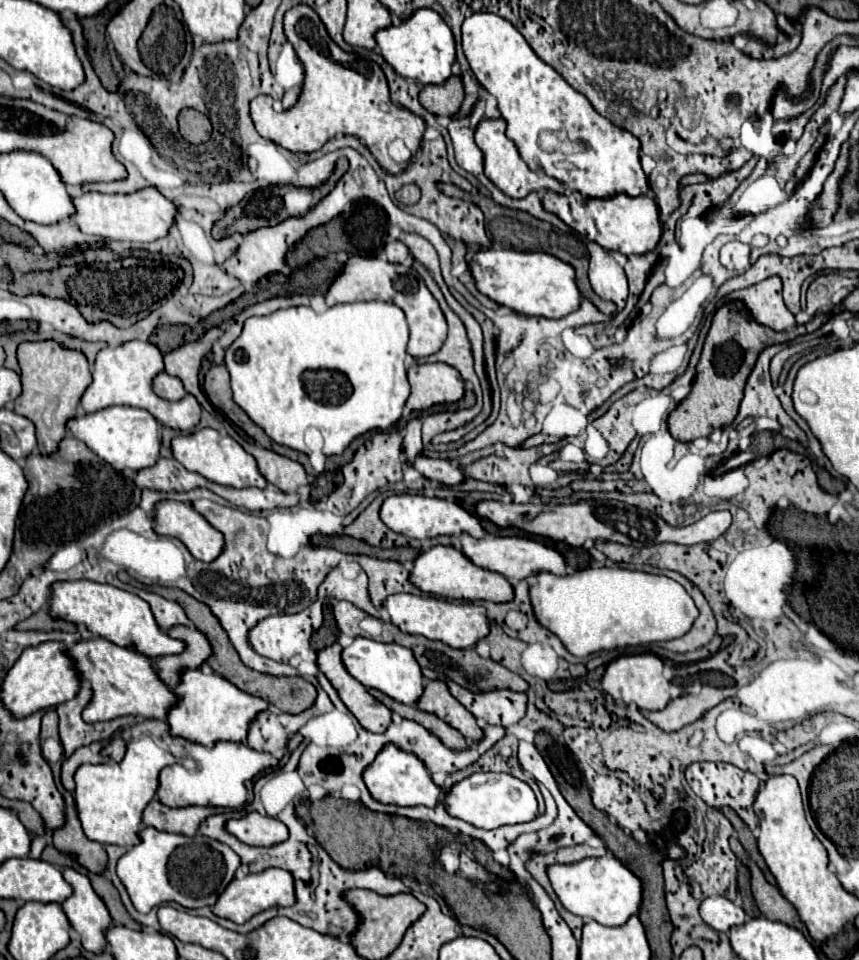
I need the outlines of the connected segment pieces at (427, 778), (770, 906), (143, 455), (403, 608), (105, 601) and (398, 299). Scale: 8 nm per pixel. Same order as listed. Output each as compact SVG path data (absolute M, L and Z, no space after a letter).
M386 744L376 760L366 768L364 782L372 794L382 804L396 804L396 806L428 806L434 808L438 804L438 798L442 794L442 788L432 780L430 770L424 766L424 762L412 754L404 752L396 744Z
M732 838L730 840L730 848L738 856L738 860L750 868L750 874L752 874L752 878L750 878L750 882L752 882L752 894L756 898L756 904L758 904L760 912L768 920L778 920L778 922L784 922L788 926L800 924L796 908L782 896L782 892L776 886L772 886L772 884L766 882L762 870L748 858L746 850L742 848L742 844Z
M110 406L94 414L86 414L68 422L72 436L82 440L92 452L106 460L116 470L140 470L156 464L160 456L160 432L156 418L140 408Z
M392 594L384 600L384 608L390 614L390 622L402 632L418 634L430 640L440 640L452 648L472 648L478 640L488 636L486 610L480 604L450 602L434 596L414 596L414 594Z
M74 580L74 582L56 582L52 586L50 612L54 618L62 618L74 624L86 624L90 632L118 644L118 646L134 646L138 652L146 656L168 656L184 652L186 644L182 640L170 638L156 622L150 604L142 600L138 594L114 588L110 584L98 584L90 580Z
M350 256L350 260L344 264L342 274L338 274L338 278L332 282L326 294L326 304L334 306L334 304L354 302L354 300L382 300L402 308L410 326L408 354L414 358L422 358L438 352L446 340L446 332L448 332L446 318L432 292L426 288L424 280L412 268L406 268L402 264L392 264L380 258Z

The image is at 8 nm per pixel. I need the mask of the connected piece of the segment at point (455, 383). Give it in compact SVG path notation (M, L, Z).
M414 364L408 368L408 380L412 394L404 406L404 418L409 418L411 411L428 410L434 404L456 402L464 396L464 380L448 364Z

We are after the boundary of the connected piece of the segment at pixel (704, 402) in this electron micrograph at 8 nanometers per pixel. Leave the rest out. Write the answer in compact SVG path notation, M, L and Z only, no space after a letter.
M726 304L714 314L700 362L696 366L698 374L692 392L686 396L686 400L678 404L678 408L668 418L670 434L680 442L708 438L714 428L730 426L738 416L740 400L744 396L744 384L756 364L758 354L772 344L782 344L804 334L804 326L796 326L794 330L784 330L784 332L772 332L770 328L756 324L746 312L738 312L734 308L740 306Z

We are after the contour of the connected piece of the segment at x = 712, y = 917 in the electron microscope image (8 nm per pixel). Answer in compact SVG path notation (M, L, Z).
M710 896L700 904L702 920L718 932L728 932L732 926L740 926L748 920L746 912L724 896Z

